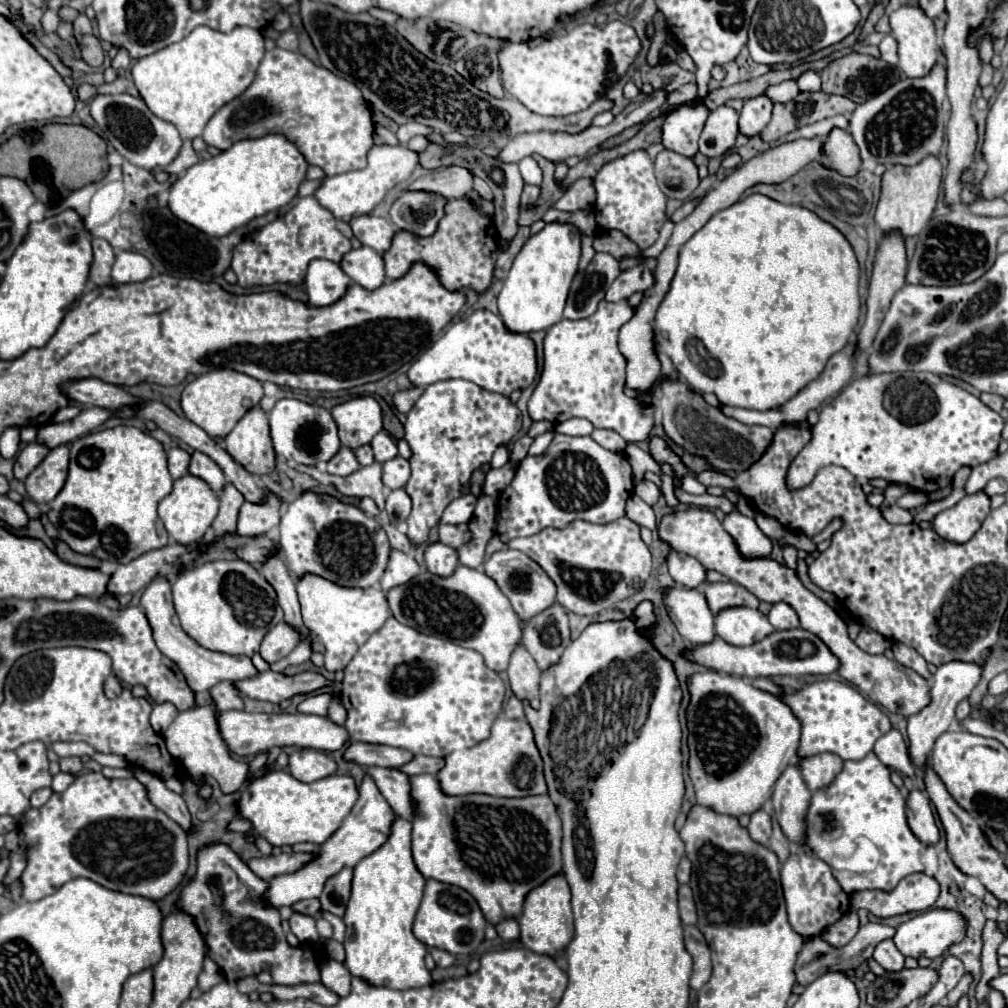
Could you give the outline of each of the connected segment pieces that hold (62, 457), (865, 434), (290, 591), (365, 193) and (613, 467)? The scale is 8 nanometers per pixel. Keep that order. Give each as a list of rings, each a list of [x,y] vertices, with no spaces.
[[[56,446],[24,480],[30,500],[46,504],[56,498],[68,476],[68,446]]]
[[[894,372],[874,374],[850,382],[822,410],[820,420],[812,426],[812,440],[788,466],[788,488],[808,486],[816,472],[828,464],[850,470],[856,478],[884,478],[892,484],[908,484],[920,492],[934,492],[950,484],[960,466],[976,466],[996,456],[1004,420],[988,408],[980,398],[962,390],[956,384],[930,372]]]
[[[282,552],[272,556],[264,568],[262,568],[266,580],[272,584],[272,588],[278,594],[278,604],[284,610],[284,620],[294,626],[296,630],[302,628],[302,616],[300,616],[300,604],[294,588],[294,578],[290,576],[288,568],[282,564]]]
[[[374,144],[368,152],[368,166],[364,170],[352,170],[352,172],[322,178],[318,190],[314,192],[314,198],[324,208],[328,208],[334,214],[334,218],[350,222],[350,218],[354,218],[354,216],[370,214],[372,208],[384,200],[386,192],[390,188],[394,188],[396,184],[404,182],[414,172],[416,166],[418,166],[418,152],[414,152],[402,144],[398,144],[398,146]]]
[[[554,434],[554,440],[550,442],[544,454],[526,456],[520,462],[520,466],[514,472],[512,482],[498,496],[496,534],[504,544],[508,544],[512,538],[532,536],[548,526],[564,528],[576,518],[592,522],[592,524],[608,524],[624,516],[624,506],[626,506],[626,500],[632,496],[632,490],[634,490],[632,468],[628,460],[624,458],[624,454],[616,454],[616,452],[602,448],[590,436]]]

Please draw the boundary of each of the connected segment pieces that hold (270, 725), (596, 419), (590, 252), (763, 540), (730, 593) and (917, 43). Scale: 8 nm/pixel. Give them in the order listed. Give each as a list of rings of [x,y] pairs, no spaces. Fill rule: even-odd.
[[[228,710],[216,712],[216,722],[228,752],[236,756],[254,756],[274,746],[300,746],[332,752],[340,750],[348,740],[348,732],[344,726],[336,726],[328,718],[316,714],[248,714],[244,710]]]
[[[602,300],[592,316],[582,320],[560,320],[546,330],[544,368],[528,402],[532,420],[550,420],[558,424],[580,416],[590,420],[594,428],[616,430],[626,442],[648,440],[654,426],[656,406],[644,408],[624,394],[626,360],[616,344],[620,326],[628,322],[632,314],[634,308],[630,308],[626,300],[616,304]]]
[[[582,236],[582,258],[580,258],[580,266],[578,266],[580,270],[584,270],[588,266],[588,262],[592,260],[592,256],[596,254],[592,248],[592,240],[594,238],[590,238],[590,236]]]
[[[738,510],[726,514],[722,522],[724,530],[736,540],[738,550],[746,558],[760,558],[760,556],[770,556],[772,552],[772,542],[768,536],[762,534],[754,518],[748,518],[740,514]]]
[[[730,580],[706,582],[702,586],[702,592],[704,592],[704,596],[708,600],[708,606],[714,614],[722,608],[728,608],[728,606],[758,608],[758,604],[760,604],[760,600],[752,592],[748,592],[746,588],[742,588],[740,584],[730,582]]]
[[[902,6],[890,14],[890,34],[898,40],[898,66],[908,78],[930,72],[938,60],[932,20],[920,6]]]

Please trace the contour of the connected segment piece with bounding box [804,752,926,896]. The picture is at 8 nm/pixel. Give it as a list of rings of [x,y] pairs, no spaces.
[[[874,752],[864,756],[862,760],[848,760],[836,780],[828,784],[828,788],[820,788],[820,792],[812,794],[808,814],[806,814],[806,838],[804,846],[832,866],[832,858],[838,852],[852,852],[856,840],[868,838],[880,852],[880,862],[872,872],[850,872],[832,868],[834,878],[842,886],[842,890],[850,896],[860,890],[892,890],[896,884],[916,872],[924,872],[922,856],[926,846],[916,840],[906,822],[906,802],[898,788],[890,780],[890,770],[878,760]]]

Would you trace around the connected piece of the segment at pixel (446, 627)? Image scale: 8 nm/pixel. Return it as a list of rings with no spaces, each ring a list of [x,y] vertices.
[[[460,564],[456,566],[456,572],[446,578],[420,572],[408,584],[388,590],[386,598],[392,616],[400,624],[416,628],[428,636],[450,640],[462,648],[476,650],[484,656],[484,664],[496,672],[508,668],[510,654],[522,638],[518,616],[508,598],[500,592],[498,584],[490,576],[476,568]]]

